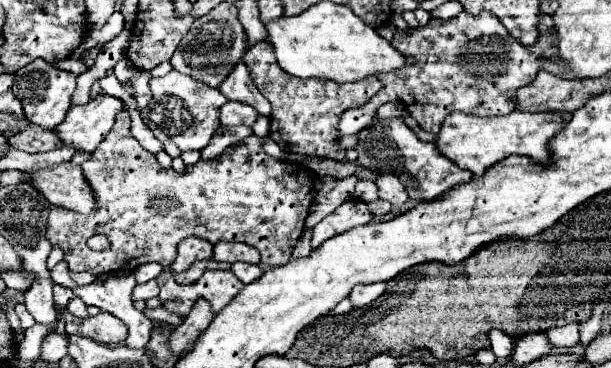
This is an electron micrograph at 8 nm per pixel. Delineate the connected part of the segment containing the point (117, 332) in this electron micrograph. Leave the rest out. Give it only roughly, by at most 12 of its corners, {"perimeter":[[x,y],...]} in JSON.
{"perimeter":[[68,310],[58,318],[66,334],[86,336],[102,344],[120,344],[128,328],[120,318],[100,312],[76,318]]}

